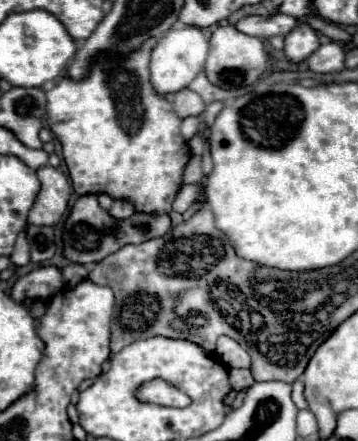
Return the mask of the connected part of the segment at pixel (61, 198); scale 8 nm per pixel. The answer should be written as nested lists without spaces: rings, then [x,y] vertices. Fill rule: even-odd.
[[[49,165],[41,167],[37,171],[37,177],[41,181],[41,193],[37,195],[37,201],[29,213],[27,223],[53,227],[59,223],[59,219],[67,211],[71,187],[69,187],[67,177],[59,169],[49,167]]]

